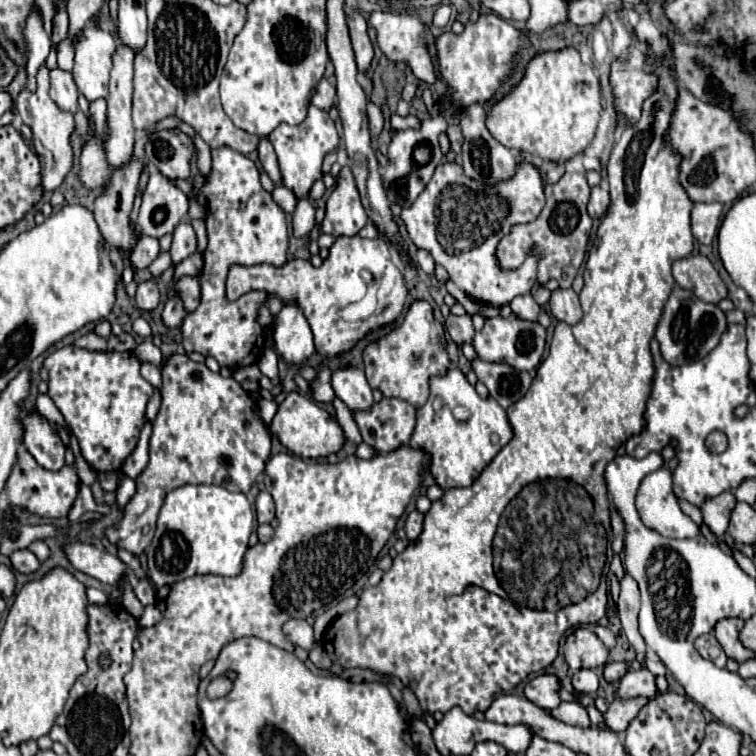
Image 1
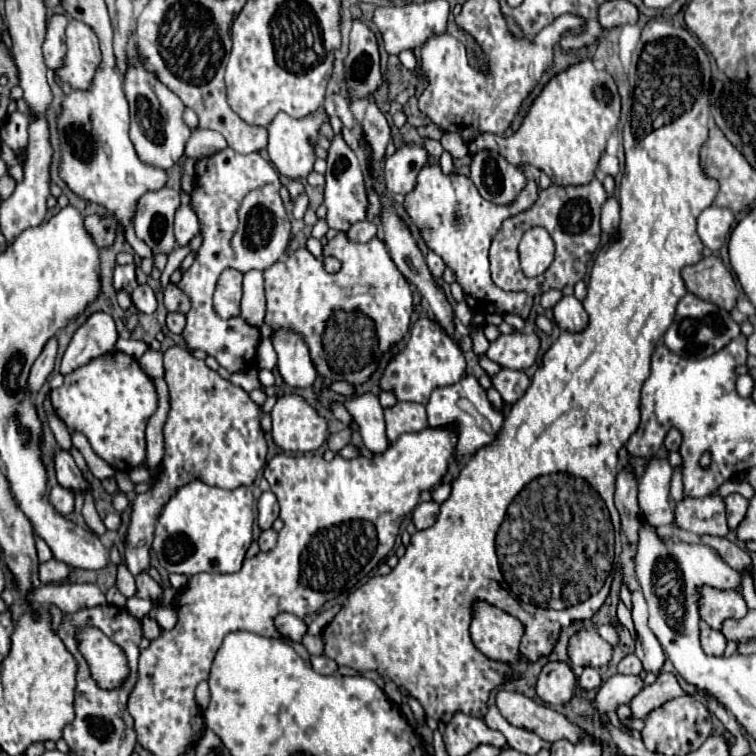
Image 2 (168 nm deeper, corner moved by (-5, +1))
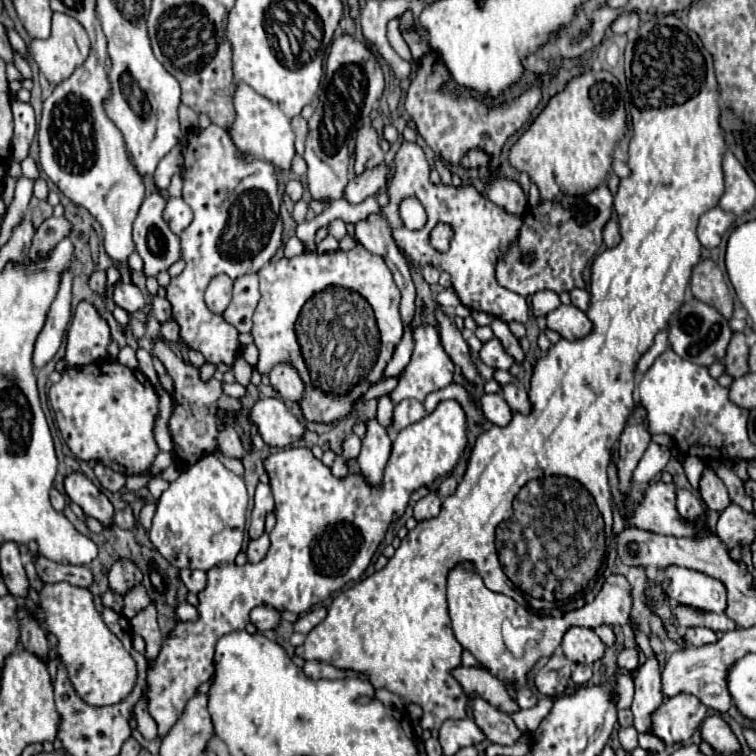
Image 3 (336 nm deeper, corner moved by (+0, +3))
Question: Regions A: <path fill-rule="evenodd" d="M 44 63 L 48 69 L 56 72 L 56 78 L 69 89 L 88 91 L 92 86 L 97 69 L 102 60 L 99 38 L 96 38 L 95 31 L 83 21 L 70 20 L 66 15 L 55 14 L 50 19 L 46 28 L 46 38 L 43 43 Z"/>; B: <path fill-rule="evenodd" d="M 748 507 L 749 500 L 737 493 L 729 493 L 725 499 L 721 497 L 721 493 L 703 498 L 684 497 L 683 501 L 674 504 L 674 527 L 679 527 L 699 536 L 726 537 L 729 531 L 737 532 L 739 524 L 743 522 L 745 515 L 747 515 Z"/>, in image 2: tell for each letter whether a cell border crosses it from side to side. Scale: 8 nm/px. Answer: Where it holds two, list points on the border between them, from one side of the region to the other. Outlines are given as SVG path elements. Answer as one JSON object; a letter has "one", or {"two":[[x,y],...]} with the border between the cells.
{"A":{"two":[[69,19],[65,28],[66,52],[63,65],[56,72]]},"B":{"two":[[724,499],[726,522],[730,530]]}}

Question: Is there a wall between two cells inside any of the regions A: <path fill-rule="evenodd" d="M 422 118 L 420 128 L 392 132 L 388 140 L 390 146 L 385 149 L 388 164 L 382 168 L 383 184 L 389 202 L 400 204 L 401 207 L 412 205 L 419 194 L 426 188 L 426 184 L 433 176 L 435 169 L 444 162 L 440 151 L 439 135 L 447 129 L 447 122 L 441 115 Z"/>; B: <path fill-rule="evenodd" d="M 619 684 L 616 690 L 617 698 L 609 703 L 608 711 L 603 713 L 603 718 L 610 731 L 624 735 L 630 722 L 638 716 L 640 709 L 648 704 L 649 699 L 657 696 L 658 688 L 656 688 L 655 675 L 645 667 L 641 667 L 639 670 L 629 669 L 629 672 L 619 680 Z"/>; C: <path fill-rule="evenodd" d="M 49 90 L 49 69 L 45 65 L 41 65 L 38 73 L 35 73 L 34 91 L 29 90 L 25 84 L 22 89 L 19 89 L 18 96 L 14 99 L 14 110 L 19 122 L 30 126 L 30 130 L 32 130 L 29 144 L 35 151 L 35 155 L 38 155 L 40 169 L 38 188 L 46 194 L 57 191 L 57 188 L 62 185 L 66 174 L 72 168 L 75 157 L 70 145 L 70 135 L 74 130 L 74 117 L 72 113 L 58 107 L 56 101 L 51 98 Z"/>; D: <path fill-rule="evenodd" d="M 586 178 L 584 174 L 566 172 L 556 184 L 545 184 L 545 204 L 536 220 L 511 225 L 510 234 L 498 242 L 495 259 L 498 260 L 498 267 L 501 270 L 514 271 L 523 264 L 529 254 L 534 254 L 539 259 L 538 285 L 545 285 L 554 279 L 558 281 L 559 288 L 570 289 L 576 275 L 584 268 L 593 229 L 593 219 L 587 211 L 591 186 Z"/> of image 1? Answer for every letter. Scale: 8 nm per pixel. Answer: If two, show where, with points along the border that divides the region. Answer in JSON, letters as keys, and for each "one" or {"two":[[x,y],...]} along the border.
{"A":"one","B":{"two":[[617,697],[645,696],[648,699]]},"C":"one","D":"one"}

